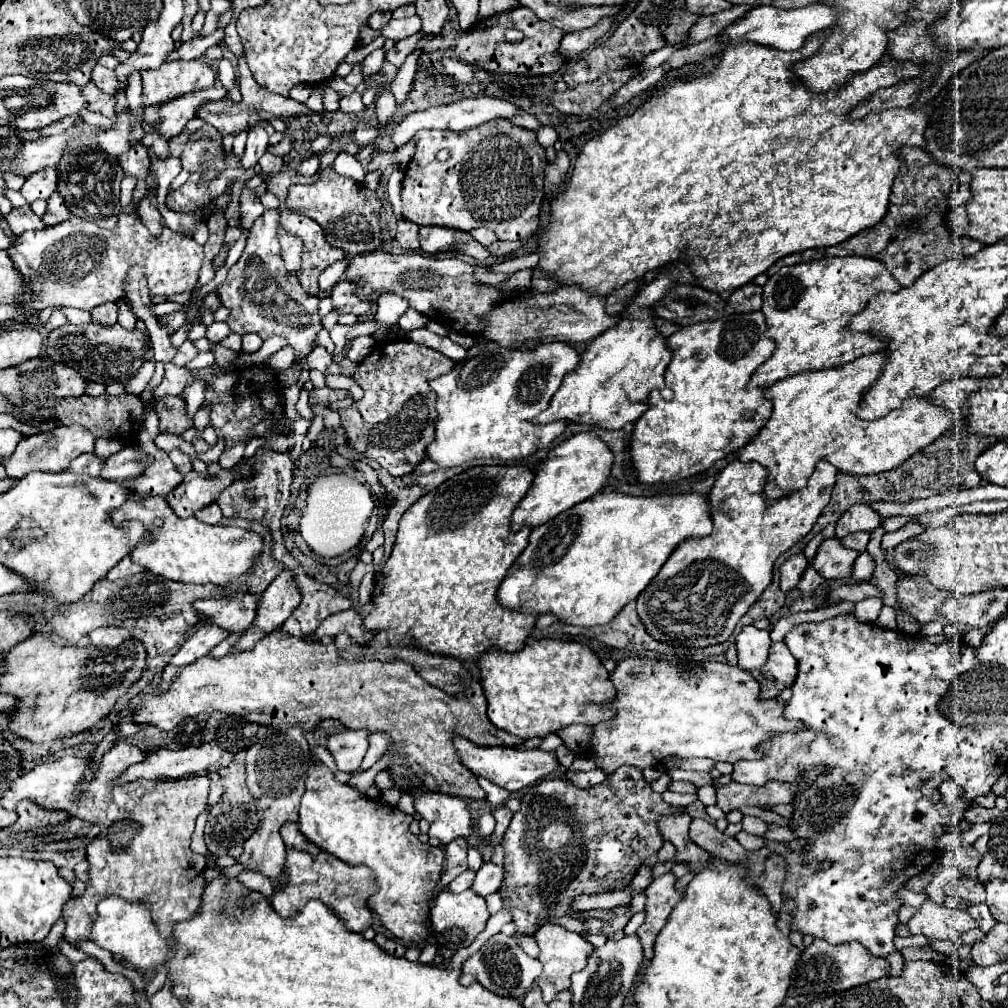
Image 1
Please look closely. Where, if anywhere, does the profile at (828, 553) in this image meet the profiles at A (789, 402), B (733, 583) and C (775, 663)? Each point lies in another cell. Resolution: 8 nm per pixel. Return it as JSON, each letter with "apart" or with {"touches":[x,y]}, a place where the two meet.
{"A":"apart","B":"apart","C":"apart"}

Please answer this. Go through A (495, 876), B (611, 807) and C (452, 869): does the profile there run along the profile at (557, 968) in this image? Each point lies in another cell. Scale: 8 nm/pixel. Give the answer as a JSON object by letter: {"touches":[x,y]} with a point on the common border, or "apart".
{"A":"apart","B":{"touches":[538,928]},"C":"apart"}

